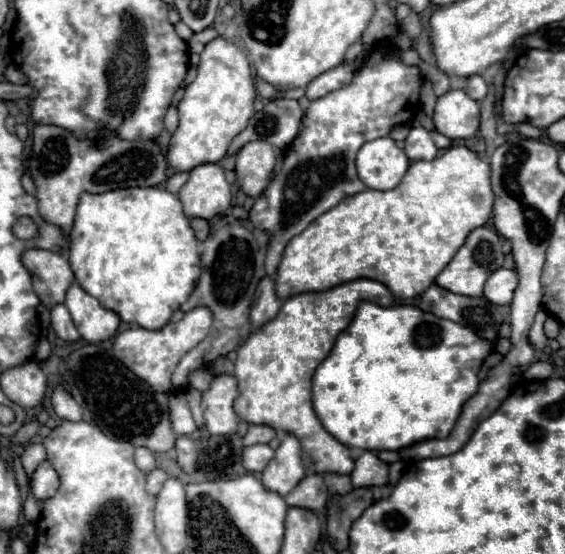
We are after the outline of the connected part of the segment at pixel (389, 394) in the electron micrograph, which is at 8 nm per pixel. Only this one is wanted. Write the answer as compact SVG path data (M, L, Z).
M361 302L353 322L337 336L333 350L317 366L317 370L313 374L313 408L315 408L315 414L319 416L323 428L333 438L337 438L341 444L345 444L347 448L381 452L381 450L401 450L401 448L413 446L413 444L429 440L429 438L447 438L447 434L455 426L455 418L459 416L459 406L463 406L463 402L467 398L471 398L471 394L475 394L475 390L479 388L479 376L477 374L479 374L479 368L481 368L483 360L487 358L487 354L491 350L493 350L493 346L489 342L483 342L481 338L475 338L475 334L471 334L471 330L467 330L465 326L459 326L457 322L451 322L451 320L437 318L435 314L427 314L421 308L401 306L401 304L383 308L383 306L373 304L373 302Z

